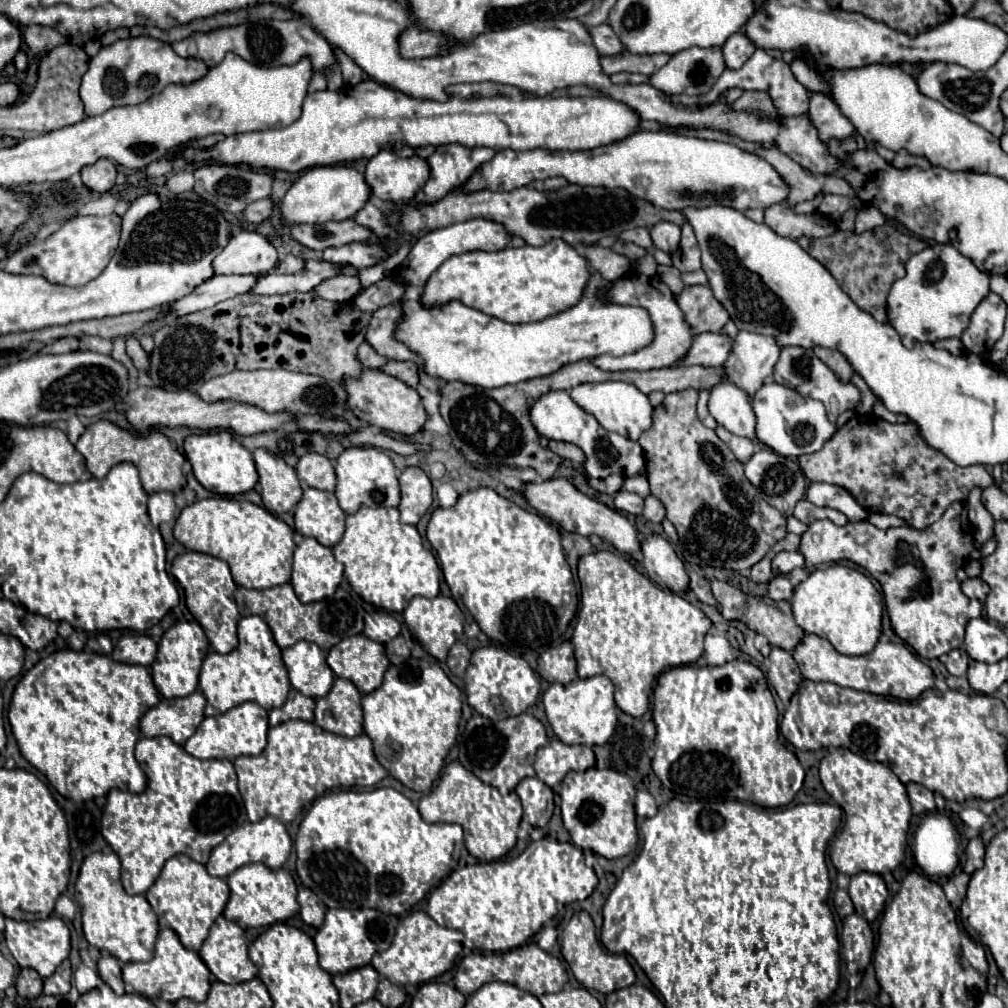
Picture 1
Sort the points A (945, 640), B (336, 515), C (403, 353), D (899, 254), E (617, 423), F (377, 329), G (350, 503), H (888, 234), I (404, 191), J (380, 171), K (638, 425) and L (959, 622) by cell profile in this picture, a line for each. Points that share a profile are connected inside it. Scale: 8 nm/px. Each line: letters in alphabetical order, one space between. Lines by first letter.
A L
B
C F
D H
E K
G
I J

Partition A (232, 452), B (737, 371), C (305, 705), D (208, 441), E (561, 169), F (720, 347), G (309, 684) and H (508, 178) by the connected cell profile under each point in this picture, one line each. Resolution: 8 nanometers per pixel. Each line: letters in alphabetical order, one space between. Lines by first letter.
A D
B
C
E H
F
G

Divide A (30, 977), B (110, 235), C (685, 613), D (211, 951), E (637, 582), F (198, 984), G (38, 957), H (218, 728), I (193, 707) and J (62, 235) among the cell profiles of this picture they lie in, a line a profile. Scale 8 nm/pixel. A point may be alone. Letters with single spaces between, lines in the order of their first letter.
A
B J
C E
D
F
G
H
I

